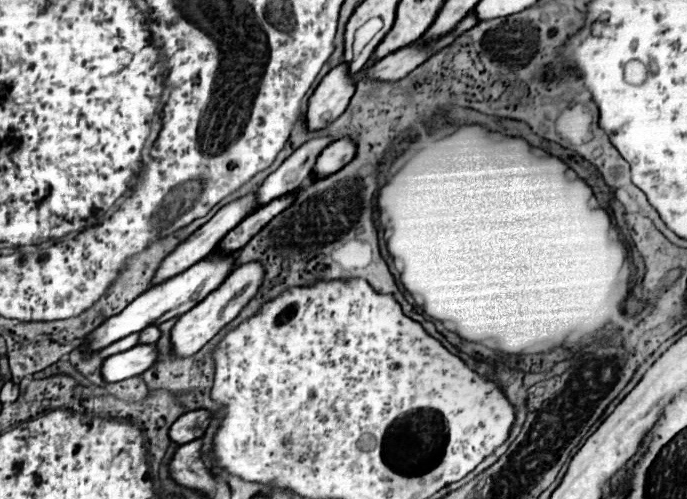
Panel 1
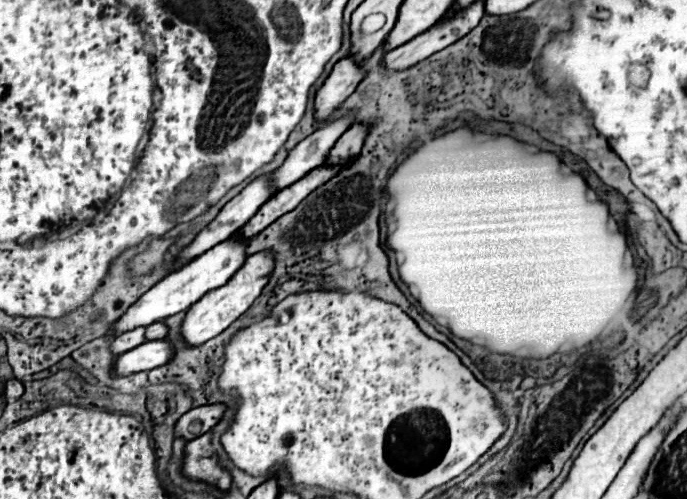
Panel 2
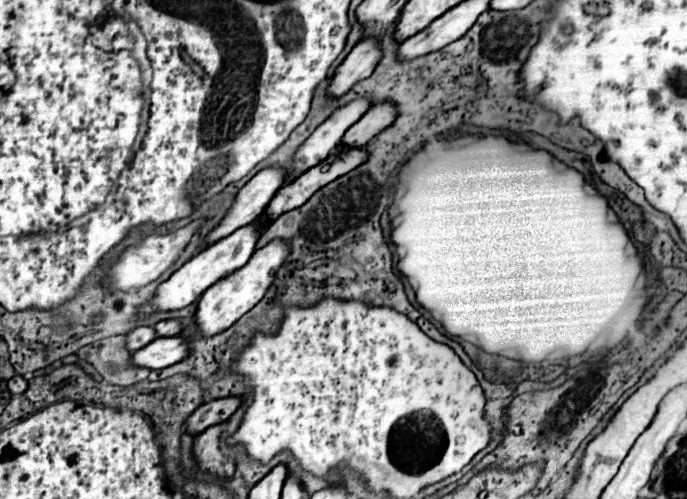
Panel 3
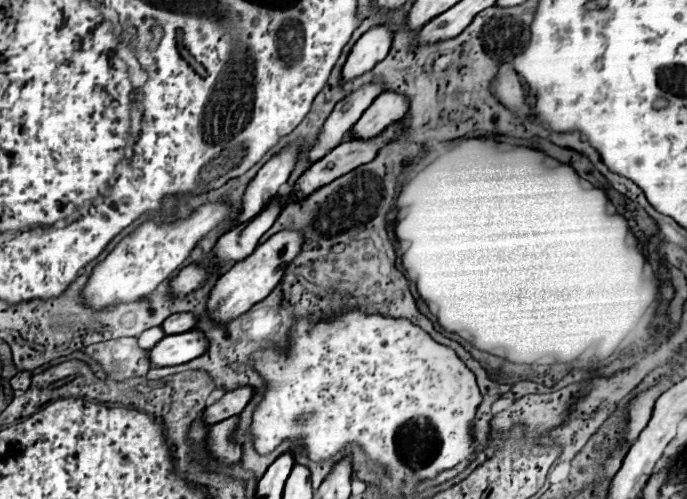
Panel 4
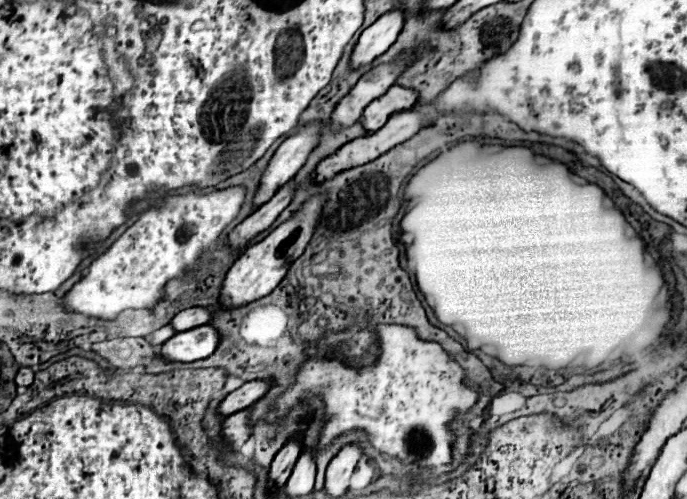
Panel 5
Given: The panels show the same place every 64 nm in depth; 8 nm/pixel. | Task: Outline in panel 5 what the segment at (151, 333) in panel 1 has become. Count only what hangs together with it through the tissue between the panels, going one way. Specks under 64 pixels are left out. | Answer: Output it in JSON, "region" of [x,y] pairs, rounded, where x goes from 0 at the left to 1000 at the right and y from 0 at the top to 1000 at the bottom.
{"region":[[[294,613],[274,617],[274,621],[265,621],[262,629],[256,629],[247,649],[253,653],[253,661],[271,665],[271,661],[279,661],[279,657],[285,657],[291,649],[303,649],[311,637],[311,629],[314,629],[311,621],[294,617]]]}

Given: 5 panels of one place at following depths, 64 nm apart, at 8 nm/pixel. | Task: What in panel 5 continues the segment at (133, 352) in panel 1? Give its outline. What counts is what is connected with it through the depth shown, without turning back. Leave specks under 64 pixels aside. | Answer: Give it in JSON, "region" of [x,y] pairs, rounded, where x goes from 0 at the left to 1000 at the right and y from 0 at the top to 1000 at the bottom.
{"region":[[[306,649],[259,665],[245,685],[236,689],[236,717],[247,725],[282,725],[303,717],[317,697],[317,661]]]}

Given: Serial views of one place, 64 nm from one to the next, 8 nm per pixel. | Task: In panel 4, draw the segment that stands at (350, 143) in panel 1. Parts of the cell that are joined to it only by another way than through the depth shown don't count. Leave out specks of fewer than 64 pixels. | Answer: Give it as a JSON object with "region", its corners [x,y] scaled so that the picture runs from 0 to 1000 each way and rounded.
{"region":[[[559,184],[553,188],[541,212],[527,228],[527,236],[512,257],[512,277],[544,277],[559,261],[559,253],[568,253],[571,244],[591,232],[597,216],[597,200],[582,184]]]}

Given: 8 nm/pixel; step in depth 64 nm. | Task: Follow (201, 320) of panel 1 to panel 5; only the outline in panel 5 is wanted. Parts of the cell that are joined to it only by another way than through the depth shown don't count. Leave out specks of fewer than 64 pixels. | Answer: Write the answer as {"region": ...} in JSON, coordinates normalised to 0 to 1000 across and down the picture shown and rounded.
{"region":[[[463,389],[463,393],[448,397],[425,437],[410,445],[381,485],[355,501],[355,509],[341,525],[341,533],[329,549],[329,561],[326,561],[326,573],[320,581],[320,597],[317,597],[323,617],[338,621],[338,617],[358,613],[358,609],[393,589],[408,569],[408,561],[419,545],[419,533],[443,505],[443,497],[454,481],[460,445],[466,441],[466,429],[469,429],[475,401],[477,401],[475,389]]]}

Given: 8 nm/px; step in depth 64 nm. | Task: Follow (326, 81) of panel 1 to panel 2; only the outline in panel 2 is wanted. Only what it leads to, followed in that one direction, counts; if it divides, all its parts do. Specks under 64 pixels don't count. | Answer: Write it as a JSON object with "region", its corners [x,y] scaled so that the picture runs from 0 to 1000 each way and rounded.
{"region":[[[504,112],[501,120],[489,124],[486,140],[469,168],[469,176],[460,188],[460,236],[477,240],[480,228],[518,180],[518,172],[530,160],[533,140],[530,124],[518,124],[515,112]]]}

